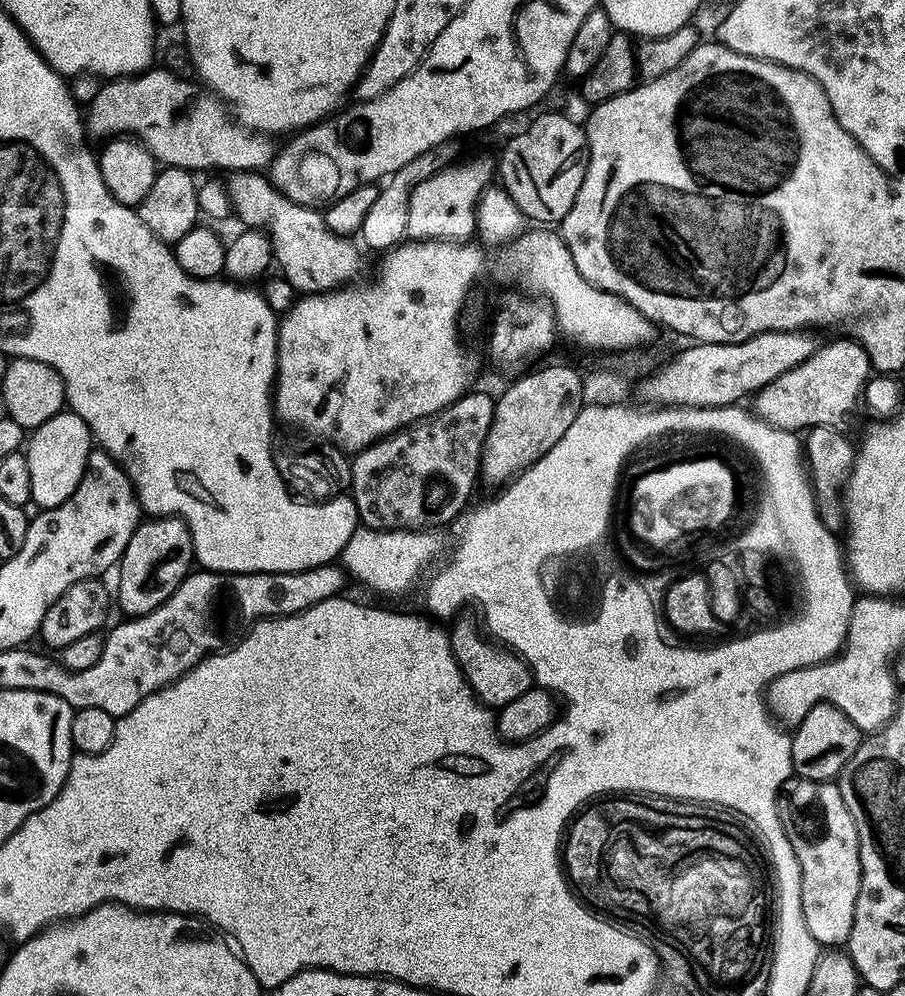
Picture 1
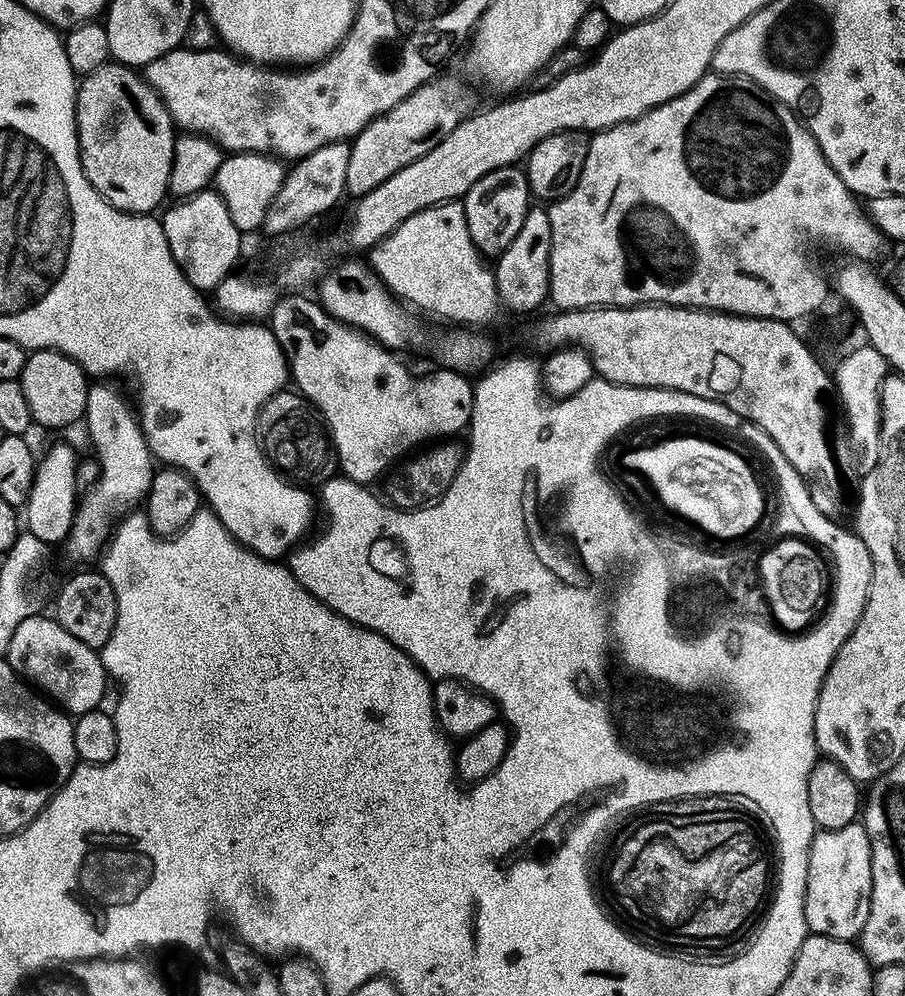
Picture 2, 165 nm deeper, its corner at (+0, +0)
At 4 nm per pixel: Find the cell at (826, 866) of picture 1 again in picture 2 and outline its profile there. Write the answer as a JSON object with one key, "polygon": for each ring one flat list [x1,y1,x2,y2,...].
{"polygon":[[854,822,838,830,817,831,809,850,806,879,805,916,809,929,818,936,833,936,839,940,855,941,866,926,868,902,872,896,872,851,869,835,863,823]]}

